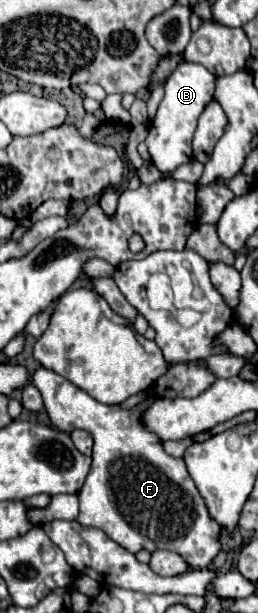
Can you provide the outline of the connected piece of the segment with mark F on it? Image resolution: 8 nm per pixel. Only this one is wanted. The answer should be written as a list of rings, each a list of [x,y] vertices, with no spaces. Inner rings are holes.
[[[42,366],[32,372],[32,384],[42,394],[44,404],[48,402],[52,426],[62,432],[82,428],[94,436],[92,468],[82,492],[78,492],[80,516],[76,520],[84,528],[106,532],[110,540],[132,554],[142,548],[148,552],[172,550],[178,552],[190,568],[208,568],[220,552],[220,528],[210,520],[184,460],[168,456],[160,438],[144,426],[144,410],[152,406],[156,396],[146,394],[134,408],[106,406],[64,376]]]

